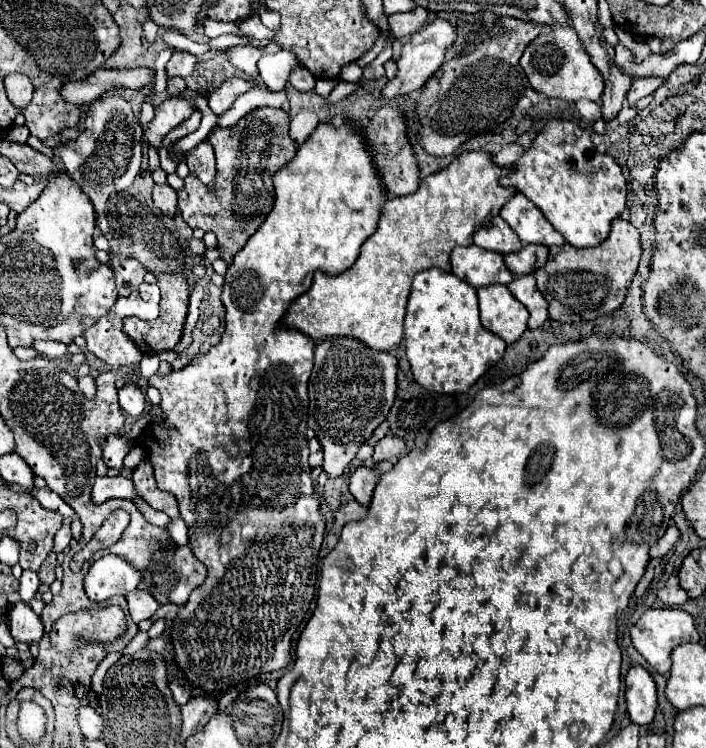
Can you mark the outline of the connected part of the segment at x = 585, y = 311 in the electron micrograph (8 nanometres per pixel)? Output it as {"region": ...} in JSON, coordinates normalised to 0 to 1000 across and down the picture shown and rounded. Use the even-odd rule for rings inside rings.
{"region":[[[878,290],[867,298],[864,317],[847,330],[816,333],[805,325],[782,330],[773,357],[759,362],[762,386],[779,408],[779,424],[793,432],[819,432],[873,416],[884,405],[907,341],[909,328],[904,306]]]}

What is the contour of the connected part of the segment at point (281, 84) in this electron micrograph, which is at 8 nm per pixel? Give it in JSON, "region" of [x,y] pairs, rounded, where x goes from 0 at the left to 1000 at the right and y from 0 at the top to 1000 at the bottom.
{"region":[[[399,66],[388,74],[374,74],[365,82],[365,98],[371,111],[377,114],[380,122],[399,122],[408,111],[408,100],[411,95],[419,90],[419,74],[414,74],[414,68]]]}

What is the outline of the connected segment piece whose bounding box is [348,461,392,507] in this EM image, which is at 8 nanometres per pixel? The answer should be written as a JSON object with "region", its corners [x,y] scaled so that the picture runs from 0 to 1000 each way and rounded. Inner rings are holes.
{"region":[[[541,616],[541,619],[533,619],[527,624],[507,624],[499,638],[496,638],[496,659],[501,662],[501,667],[521,678],[524,675],[524,667],[527,667],[527,659],[530,659],[530,651],[535,646],[535,640],[555,627],[555,619],[552,616]]]}

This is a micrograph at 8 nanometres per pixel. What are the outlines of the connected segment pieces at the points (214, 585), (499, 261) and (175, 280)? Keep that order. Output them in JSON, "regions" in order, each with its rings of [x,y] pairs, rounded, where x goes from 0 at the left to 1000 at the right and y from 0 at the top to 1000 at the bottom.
{"regions":[[[[467,164],[450,167],[450,172],[433,186],[433,191],[422,197],[422,205],[416,207],[414,218],[408,218],[408,223],[402,223],[402,229],[391,231],[388,253],[391,253],[391,269],[388,269],[382,287],[368,301],[368,306],[351,320],[346,333],[334,338],[329,354],[323,354],[323,362],[317,370],[320,378],[314,384],[314,405],[320,410],[320,437],[317,437],[312,459],[303,461],[292,475],[272,480],[272,485],[266,485],[263,491],[244,496],[232,504],[227,504],[221,499],[210,507],[210,515],[221,517],[229,528],[227,547],[229,547],[232,560],[227,566],[212,566],[193,587],[193,595],[198,595],[207,603],[207,614],[215,619],[215,627],[221,630],[218,638],[221,638],[224,651],[232,656],[241,656],[249,664],[255,691],[266,702],[266,718],[269,718],[266,729],[275,737],[275,742],[295,761],[292,777],[269,795],[266,806],[252,817],[249,830],[244,830],[241,854],[244,854],[244,865],[246,865],[246,884],[249,884],[249,892],[258,897],[261,913],[272,921],[283,921],[289,929],[303,929],[303,932],[312,932],[312,929],[323,926],[326,921],[331,921],[334,916],[340,916],[351,908],[363,908],[371,900],[405,894],[411,881],[414,881],[414,870],[411,870],[414,849],[422,844],[422,836],[433,830],[433,820],[442,809],[445,790],[448,790],[448,774],[450,774],[450,739],[453,739],[459,713],[462,713],[462,694],[453,686],[453,662],[448,662],[448,656],[442,651],[442,640],[439,640],[442,627],[436,622],[436,590],[433,590],[436,504],[439,504],[442,485],[445,485],[448,459],[436,448],[431,448],[428,443],[408,440],[397,432],[399,432],[411,405],[439,386],[442,370],[448,362],[459,362],[462,368],[482,368],[501,354],[501,349],[510,341],[513,325],[533,309],[533,301],[538,293],[538,279],[547,269],[541,245],[533,237],[533,223],[527,221],[521,199],[516,197],[513,183],[501,175],[499,164],[487,164],[479,172],[473,172]]],[[[674,328],[646,330],[637,341],[639,364],[669,384],[720,381],[728,368],[714,354],[714,344],[703,336]]],[[[227,365],[221,368],[221,378],[227,381],[227,424],[218,429],[198,429],[198,426],[176,426],[176,437],[173,443],[193,459],[193,464],[204,472],[204,475],[218,475],[227,469],[244,469],[255,451],[258,451],[258,440],[261,440],[261,429],[263,429],[263,418],[266,418],[266,378],[261,365]]]]}

